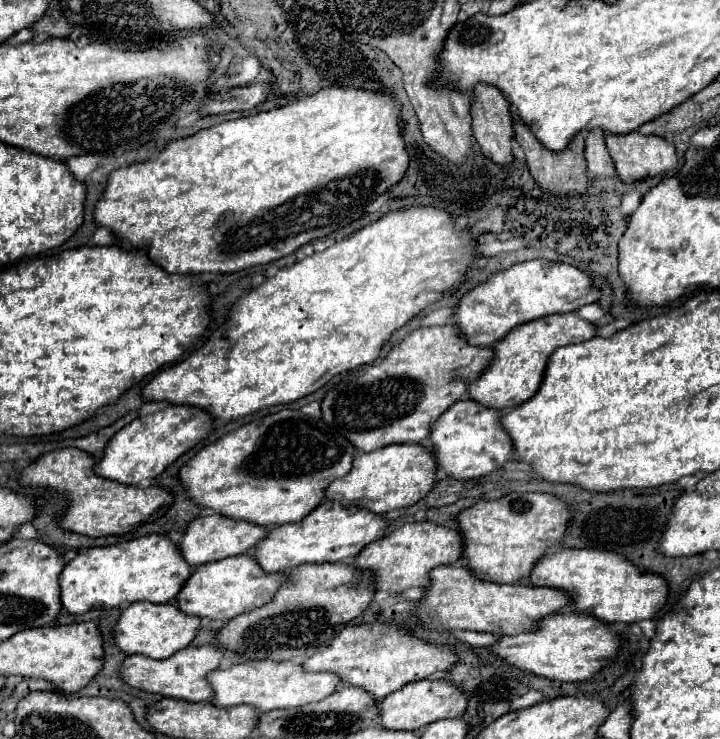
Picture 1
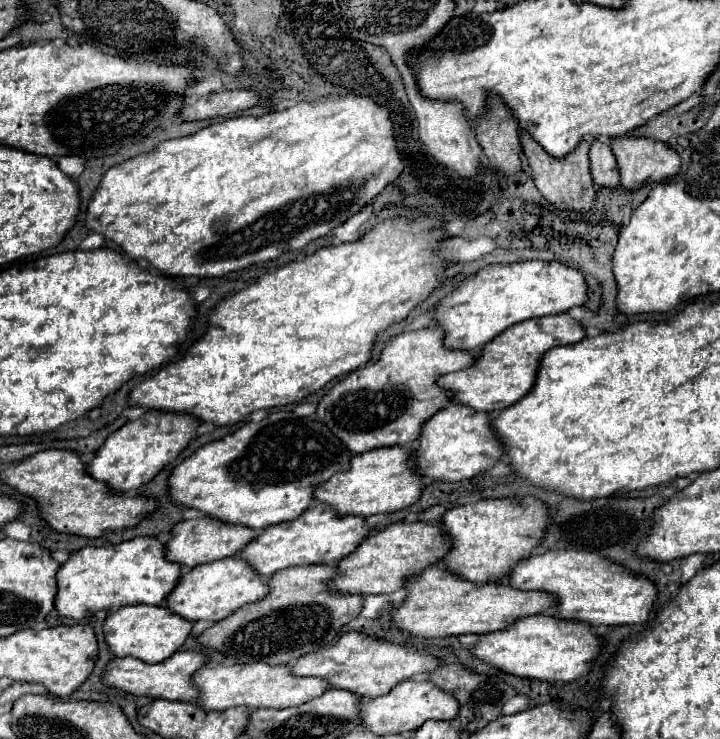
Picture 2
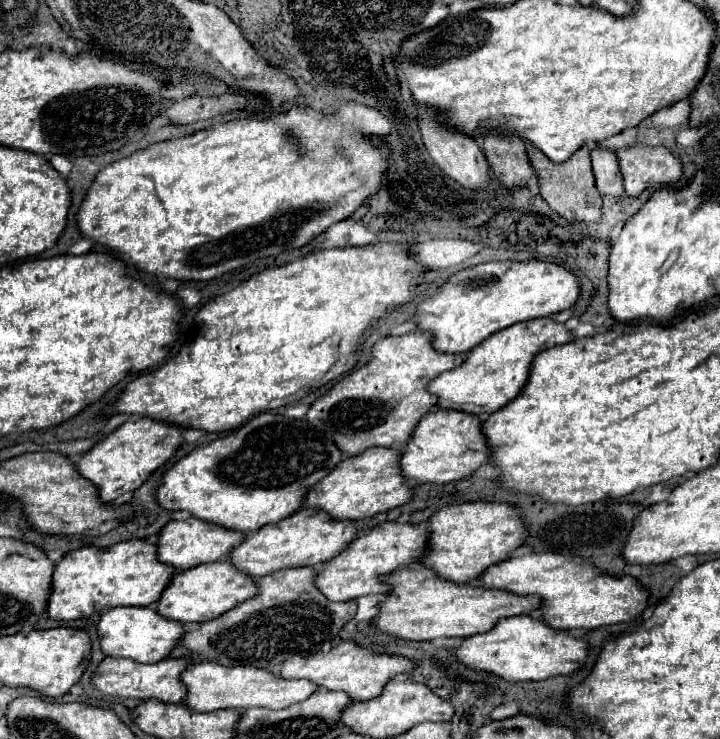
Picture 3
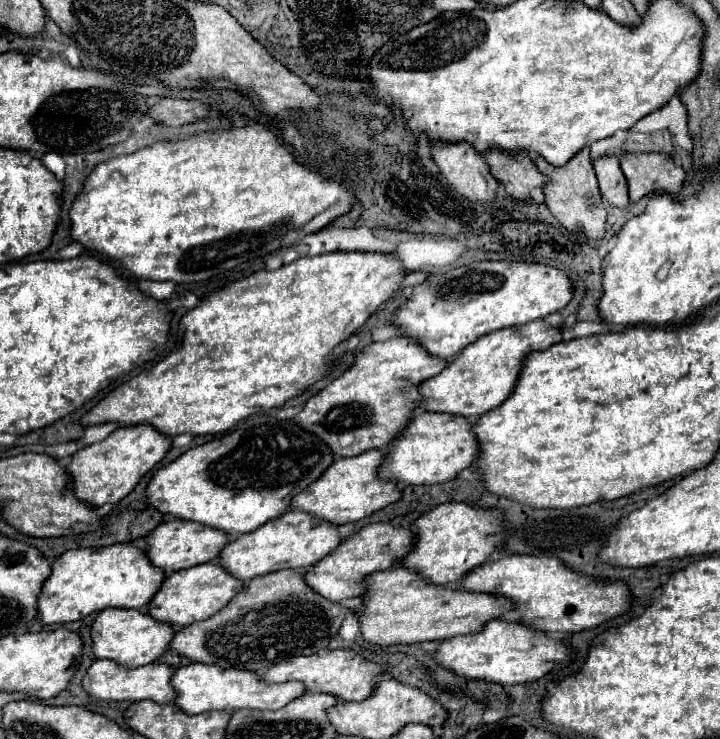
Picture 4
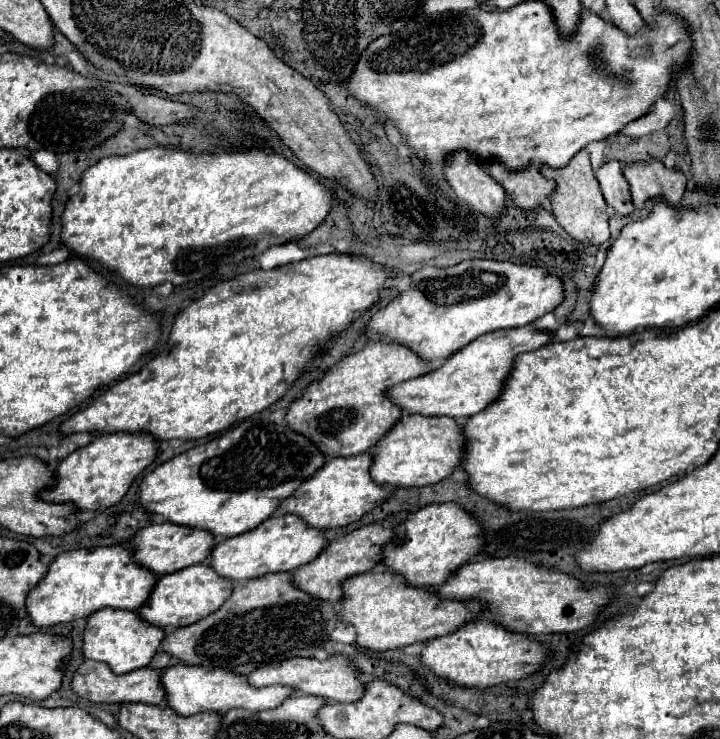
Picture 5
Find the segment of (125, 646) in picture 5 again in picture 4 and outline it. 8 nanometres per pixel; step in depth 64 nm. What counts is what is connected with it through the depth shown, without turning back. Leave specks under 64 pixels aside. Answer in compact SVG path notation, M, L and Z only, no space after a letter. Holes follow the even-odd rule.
M106 608L102 610L92 624L92 640L96 658L116 660L124 666L144 666L148 662L156 662L170 646L174 636L174 628L170 624L160 624L152 620L142 610L124 610L124 608Z

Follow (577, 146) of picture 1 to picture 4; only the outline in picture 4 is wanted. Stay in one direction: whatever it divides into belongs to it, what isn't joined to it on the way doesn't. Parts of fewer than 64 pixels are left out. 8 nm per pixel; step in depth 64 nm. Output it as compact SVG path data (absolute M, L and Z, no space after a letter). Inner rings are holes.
M584 146L564 166L552 166L542 156L538 156L536 168L548 178L548 182L544 184L544 198L546 198L546 206L558 218L558 222L572 232L584 232L590 238L602 238L604 236L604 224L606 224L606 206L602 202L598 182L594 176L594 168L592 168L592 160L590 160L590 148Z

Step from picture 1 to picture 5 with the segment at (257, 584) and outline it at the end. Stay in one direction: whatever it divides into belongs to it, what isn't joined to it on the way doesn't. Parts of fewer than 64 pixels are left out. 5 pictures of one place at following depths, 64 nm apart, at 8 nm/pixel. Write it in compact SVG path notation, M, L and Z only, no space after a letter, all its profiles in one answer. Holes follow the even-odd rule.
M196 564L196 566L188 566L184 570L160 576L158 584L154 586L152 596L138 612L146 622L172 630L172 628L194 624L194 622L202 620L204 616L216 612L228 600L232 590L234 590L232 580L222 578L208 564Z

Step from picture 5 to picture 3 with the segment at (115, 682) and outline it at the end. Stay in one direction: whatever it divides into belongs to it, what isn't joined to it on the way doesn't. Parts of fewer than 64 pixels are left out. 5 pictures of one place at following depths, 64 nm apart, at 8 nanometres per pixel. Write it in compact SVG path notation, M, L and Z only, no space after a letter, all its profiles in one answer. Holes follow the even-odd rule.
M106 658L100 662L98 670L92 676L92 684L112 696L122 698L156 698L160 702L184 702L184 684L180 684L180 674L192 664L190 658L166 658L158 664L136 664L134 660L120 660L120 658Z

